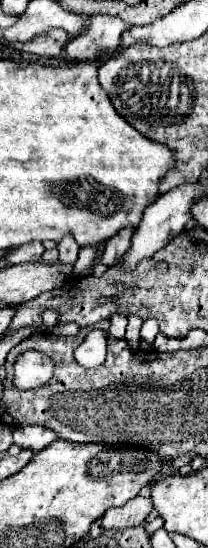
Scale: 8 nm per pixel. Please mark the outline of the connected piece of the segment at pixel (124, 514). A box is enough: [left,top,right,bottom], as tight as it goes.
[102,495,152,531]

